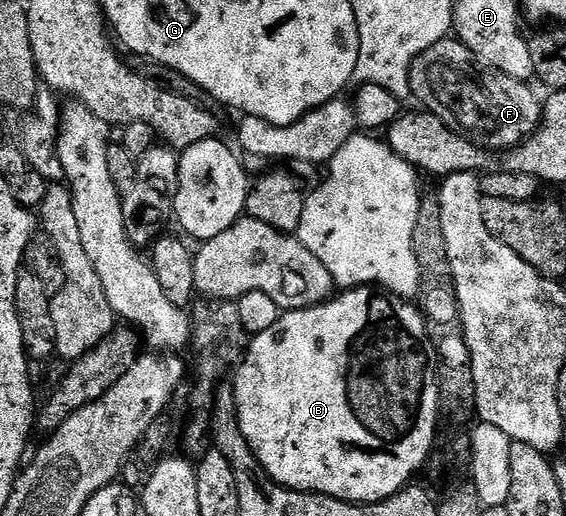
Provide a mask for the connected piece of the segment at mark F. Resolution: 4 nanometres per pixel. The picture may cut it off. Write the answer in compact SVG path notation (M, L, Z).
M451 36L442 38L433 44L433 48L425 48L425 52L421 52L421 56L417 56L411 65L411 93L414 101L419 101L426 113L440 118L453 132L492 152L506 152L513 146L520 146L539 127L543 107L541 98L531 88L528 83L513 76L480 66L470 52Z

